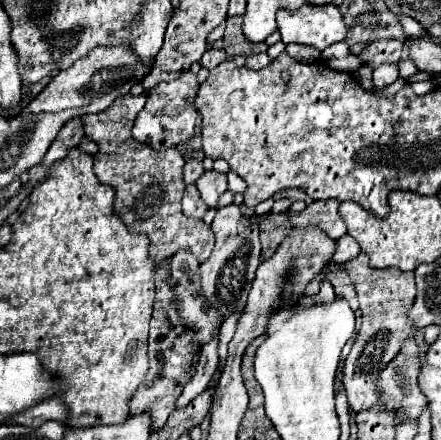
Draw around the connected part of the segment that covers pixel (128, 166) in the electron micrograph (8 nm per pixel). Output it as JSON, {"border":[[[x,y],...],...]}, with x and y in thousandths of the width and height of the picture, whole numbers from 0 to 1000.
{"border":[[[329,214],[270,218],[243,250],[184,264],[193,282],[193,314],[224,332],[224,345],[211,355],[215,400],[229,418],[256,423],[256,477],[270,500],[279,500],[288,523],[297,532],[324,532],[342,545],[338,582],[351,600],[388,591],[406,568],[438,577],[451,595],[465,595],[483,573],[483,523],[460,500],[424,495],[410,482],[410,445],[420,432],[410,391],[420,359],[397,332],[379,341],[351,341],[302,318],[297,282],[311,264],[311,236],[329,236]]]}

